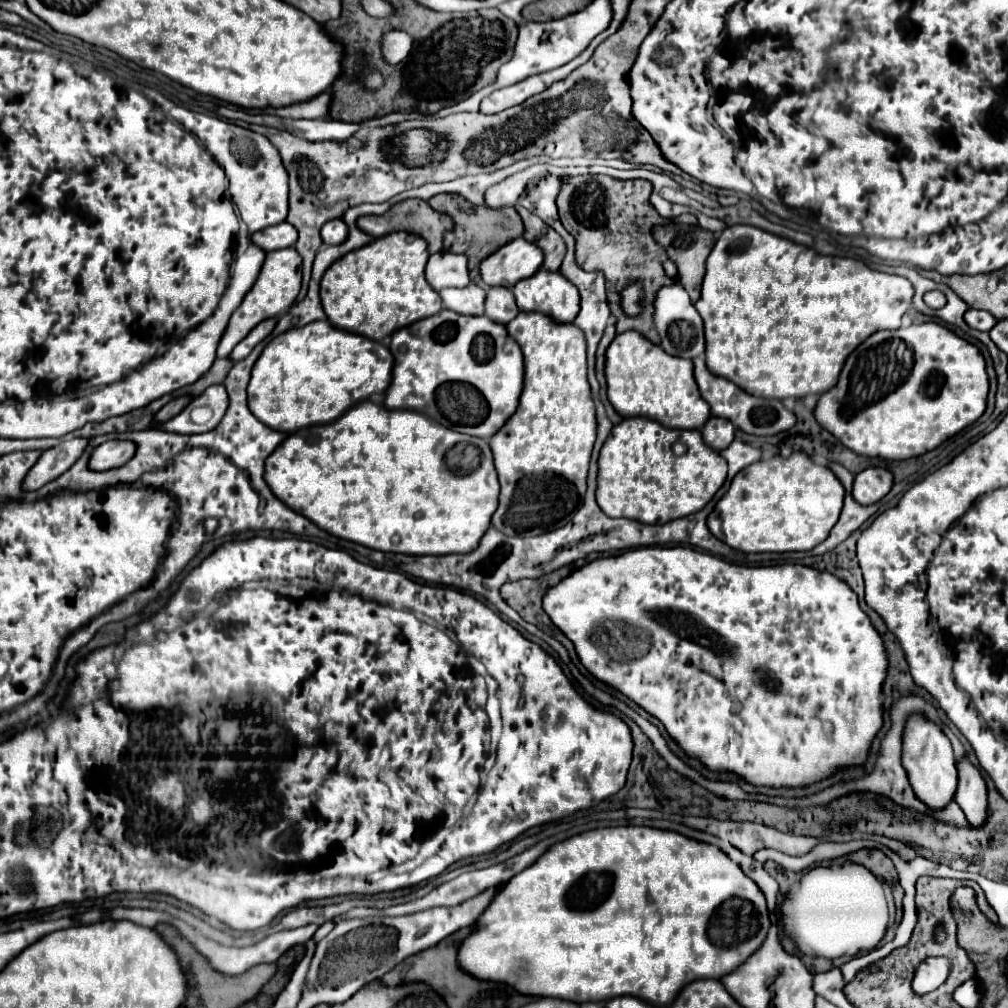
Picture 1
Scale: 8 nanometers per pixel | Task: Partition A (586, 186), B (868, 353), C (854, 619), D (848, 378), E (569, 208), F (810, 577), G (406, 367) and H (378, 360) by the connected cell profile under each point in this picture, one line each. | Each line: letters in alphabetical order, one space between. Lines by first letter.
A E
B D
C F
G
H

